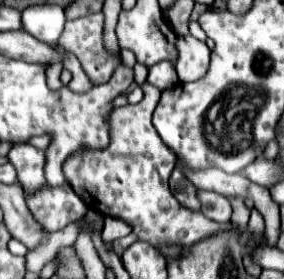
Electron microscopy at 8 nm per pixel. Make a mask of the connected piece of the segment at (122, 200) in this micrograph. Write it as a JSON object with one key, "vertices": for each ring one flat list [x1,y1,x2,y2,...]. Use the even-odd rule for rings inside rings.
{"vertices":[[145,82,147,86,143,86,145,96,141,102,131,105,127,104,122,107,113,108,109,115,110,125,110,142,105,150,79,150,73,156,69,156,63,164,63,174,69,182,69,186,75,190,75,194,79,194,83,198,83,202,91,208,97,210,103,216,115,216,121,218,125,222,129,222,133,226,133,232,137,234,139,240,149,242,151,246,179,246,179,248,187,248,211,234,219,234,227,228,231,228,229,224,219,224,213,220,207,220,201,212,191,212,187,208,181,208,177,204,177,200,173,198,171,190,169,190,169,176,177,164,177,156,173,154,173,150,169,150,163,140,159,140,153,124,151,124,151,116,155,110,155,104,159,102,161,90,155,88,153,84]]}

